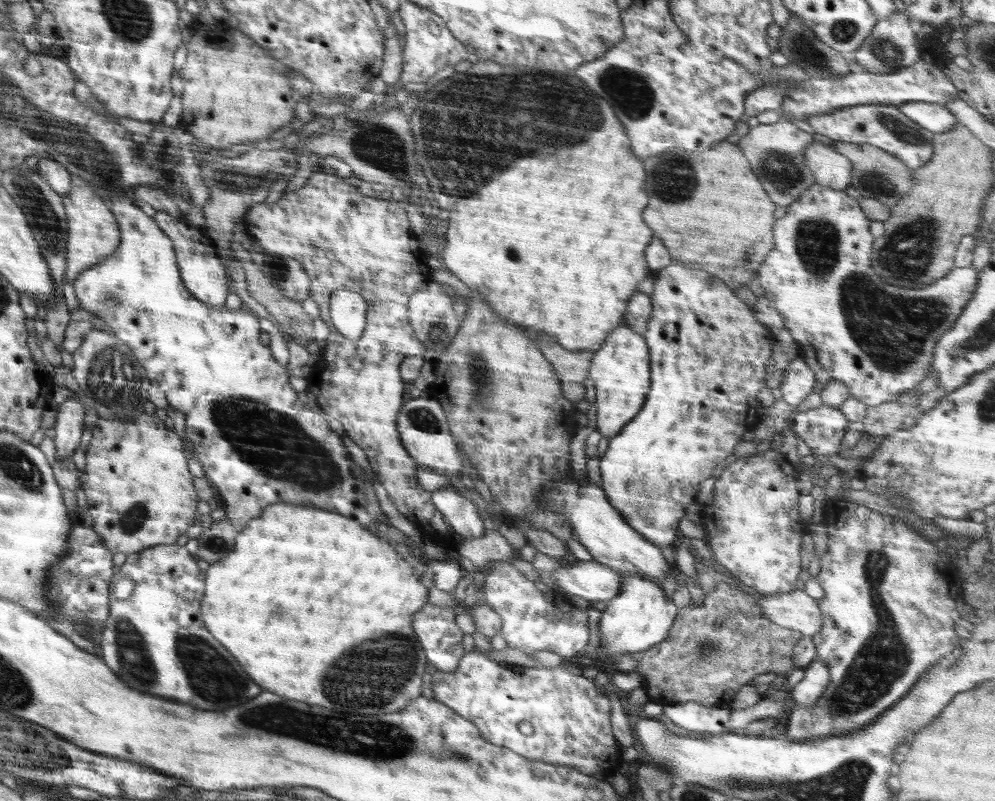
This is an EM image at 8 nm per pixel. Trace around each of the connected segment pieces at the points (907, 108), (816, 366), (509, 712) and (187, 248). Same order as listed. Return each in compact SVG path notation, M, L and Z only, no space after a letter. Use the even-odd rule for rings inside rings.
M906 102L898 106L900 113L932 133L943 133L954 128L954 114L945 108L928 102Z
M815 183L808 190L804 190L800 198L796 198L790 206L787 206L786 215L784 218L780 218L780 224L776 222L773 238L774 248L768 253L768 256L758 269L756 282L764 289L762 296L766 297L770 304L780 312L780 315L786 319L784 327L786 327L786 330L789 328L790 335L800 345L800 357L812 369L814 376L816 376L816 381L826 386L830 380L840 380L847 384L846 387L848 387L848 392L852 397L857 398L868 406L878 406L884 402L896 401L907 390L915 388L926 378L928 371L931 370L936 341L956 323L956 320L962 314L964 305L968 304L968 301L973 297L974 291L976 291L978 270L974 270L972 266L954 267L946 276L920 288L902 288L884 284L882 278L878 278L876 272L870 266L871 252L876 242L869 229L870 222L871 220L860 208L859 201L854 197L849 196L845 191L834 190Z
M476 650L467 653L462 656L460 663L452 672L436 671L432 674L431 684L426 688L432 690L435 701L444 703L448 708L451 708L454 712L457 712L460 716L467 718L470 722L474 723L480 731L482 738L492 744L503 746L517 752L518 754L534 760L544 761L553 765L571 766L580 772L592 775L596 772L610 772L612 771L611 759L614 758L614 754L620 753L620 745L614 739L612 735L612 728L610 726L610 700L606 695L598 691L598 686L595 683L595 679L587 678L582 675L583 667L580 667L579 663L575 660L564 660L564 664L558 667L524 667L524 666L512 666L499 663L494 659L479 653ZM520 722L528 722L532 725L533 733L531 735L525 735L518 729Z
M156 211L153 217L159 223L160 230L172 241L174 253L176 253L176 264L180 269L182 282L196 299L215 306L224 305L226 296L230 289L230 279L220 263L218 250L213 240L206 234L206 229L193 227L188 224L184 217L176 218L168 215L165 211Z

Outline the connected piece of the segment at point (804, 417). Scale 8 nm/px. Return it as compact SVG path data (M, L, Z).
M822 405L808 410L796 410L793 432L804 440L812 453L822 461L841 450L842 438L849 420L839 408Z

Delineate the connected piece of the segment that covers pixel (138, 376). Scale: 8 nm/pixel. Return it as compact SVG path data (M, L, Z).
M92 328L90 334L84 336L80 348L72 353L74 366L72 374L80 386L81 396L90 403L99 414L100 419L112 422L130 422L144 413L144 404L148 402L148 390L153 385L147 378L147 372L132 354L129 346L118 340L116 336L107 334L104 330Z

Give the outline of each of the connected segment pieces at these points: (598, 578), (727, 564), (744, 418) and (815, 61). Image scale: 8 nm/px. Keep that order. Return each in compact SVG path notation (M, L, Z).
M579 561L554 570L552 580L566 594L588 601L611 601L618 595L621 575L595 561Z
M777 451L736 459L725 465L722 476L714 482L712 504L703 507L700 524L709 532L704 544L710 544L711 557L714 555L717 560L715 566L723 572L730 572L738 582L753 587L762 595L790 593L796 589L802 568L800 550L803 536L809 530L809 525L801 520L798 511L801 495L796 487L798 474L797 467Z
M671 261L668 266L652 274L654 282L654 291L651 294L652 315L647 321L648 328L643 334L650 349L650 390L640 412L628 424L624 425L624 428L616 436L609 439L608 448L599 463L601 487L608 497L610 505L620 511L625 522L632 526L632 529L661 549L672 545L675 540L680 519L686 516L686 507L696 501L700 482L711 477L714 467L734 453L734 448L742 442L744 432L750 431L762 419L763 406L757 400L756 395L766 388L766 366L772 354L773 342L776 340L768 327L756 321L753 309L746 305L742 299L736 297L733 289L718 277L704 270L688 267L680 261Z
M790 13L788 23L782 27L782 34L780 34L777 40L778 52L788 58L788 65L798 66L798 68L804 70L804 73L807 73L808 78L834 80L855 72L853 64L849 64L845 54L833 50L830 46L824 45L816 37L816 34L812 32L812 29L804 21L800 21L800 18L796 17L794 13Z

